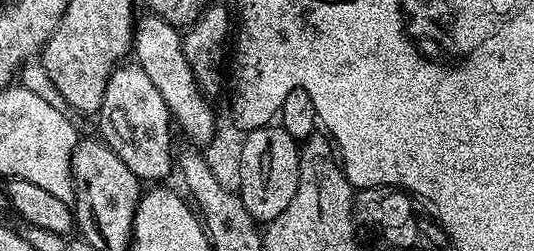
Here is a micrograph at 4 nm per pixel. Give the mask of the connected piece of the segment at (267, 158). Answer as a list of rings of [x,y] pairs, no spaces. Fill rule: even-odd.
[[[282,126],[258,128],[246,133],[242,139],[237,194],[256,222],[270,222],[283,213],[297,194],[300,141],[293,139]]]

